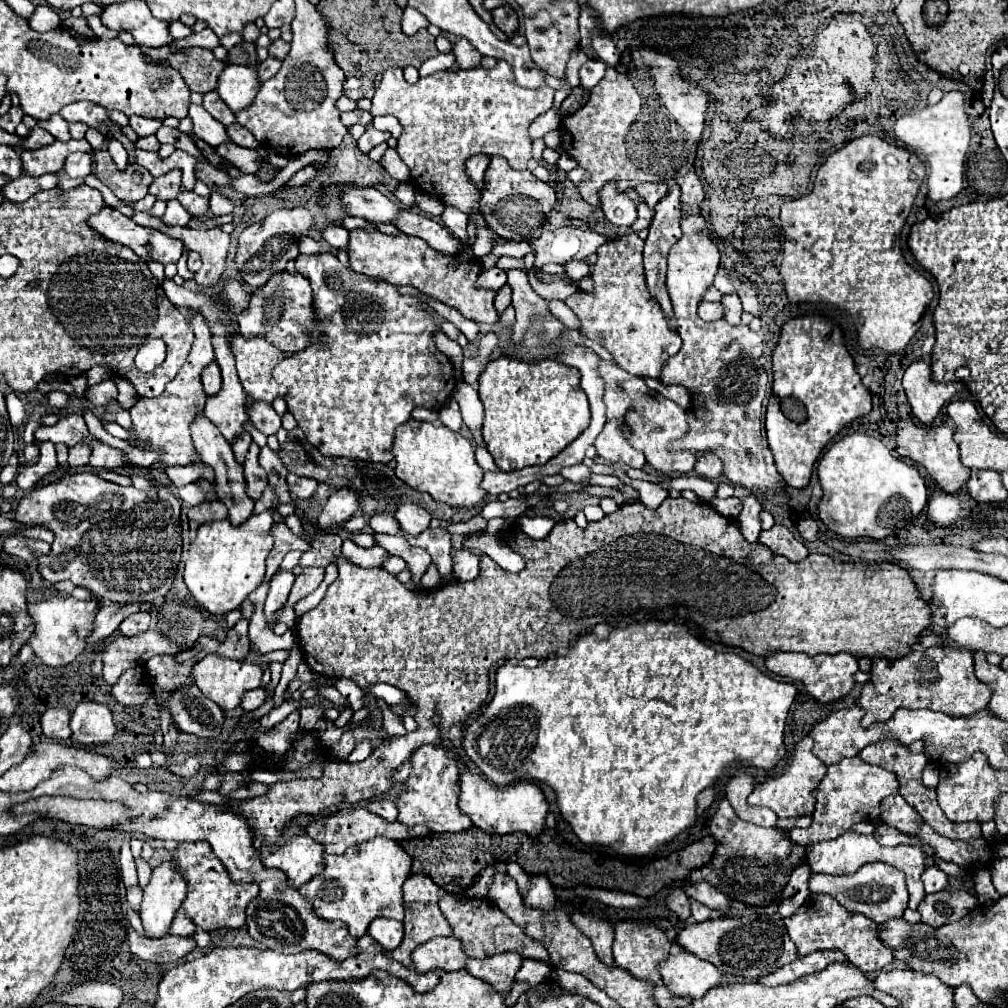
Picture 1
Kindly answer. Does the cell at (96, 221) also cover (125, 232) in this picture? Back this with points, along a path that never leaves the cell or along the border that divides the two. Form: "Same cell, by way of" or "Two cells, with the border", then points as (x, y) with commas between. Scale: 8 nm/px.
Same cell, by way of (111, 227)

